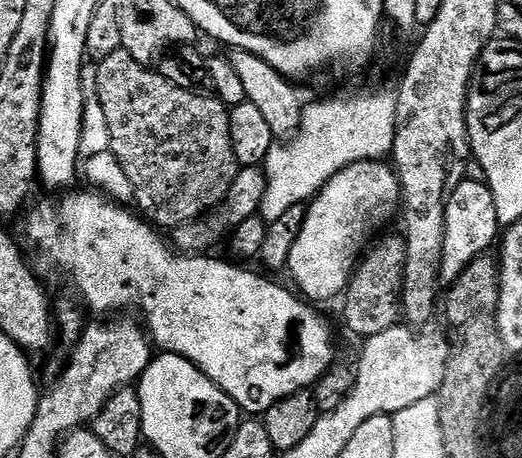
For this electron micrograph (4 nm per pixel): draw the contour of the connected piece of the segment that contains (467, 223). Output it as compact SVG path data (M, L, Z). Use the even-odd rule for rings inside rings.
M463 180L453 191L453 195L449 195L443 254L439 260L440 278L447 283L455 281L461 275L461 271L469 267L469 263L484 256L494 241L496 244L500 233L501 226L497 219L497 203L493 203L493 191L482 181Z

